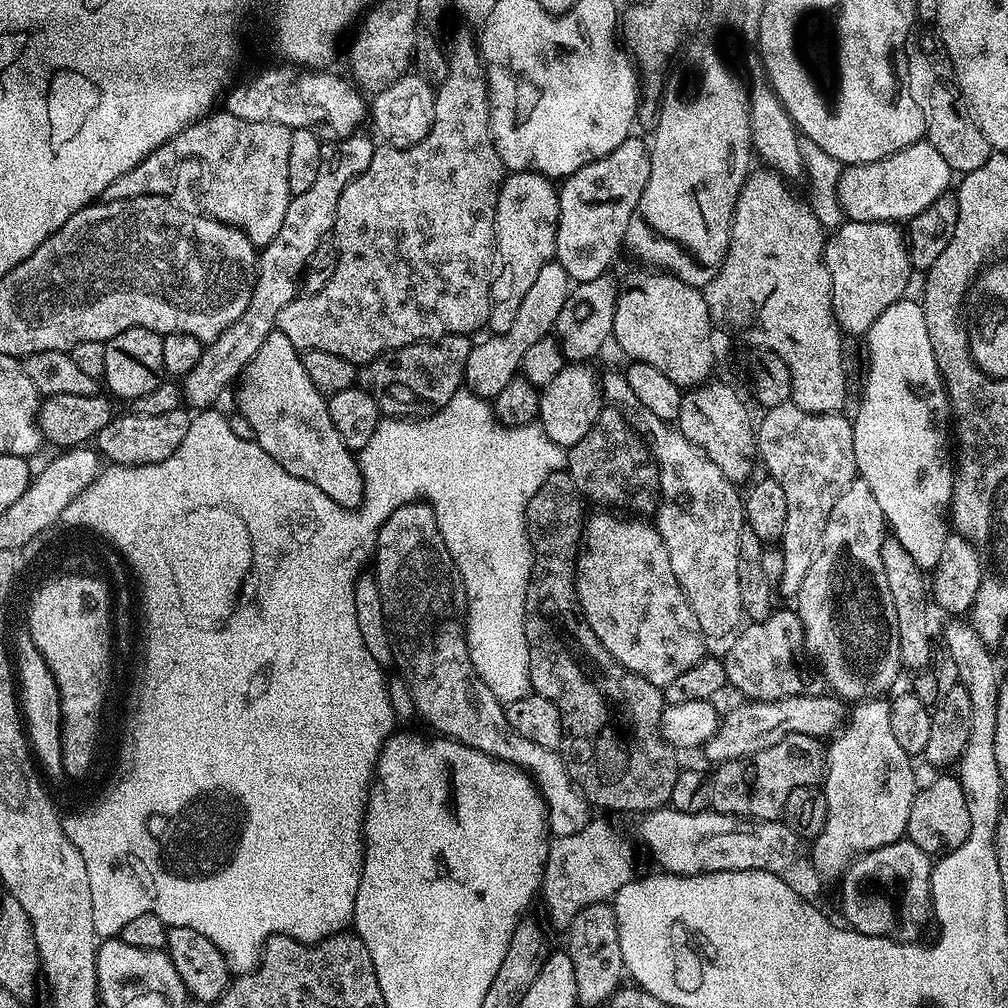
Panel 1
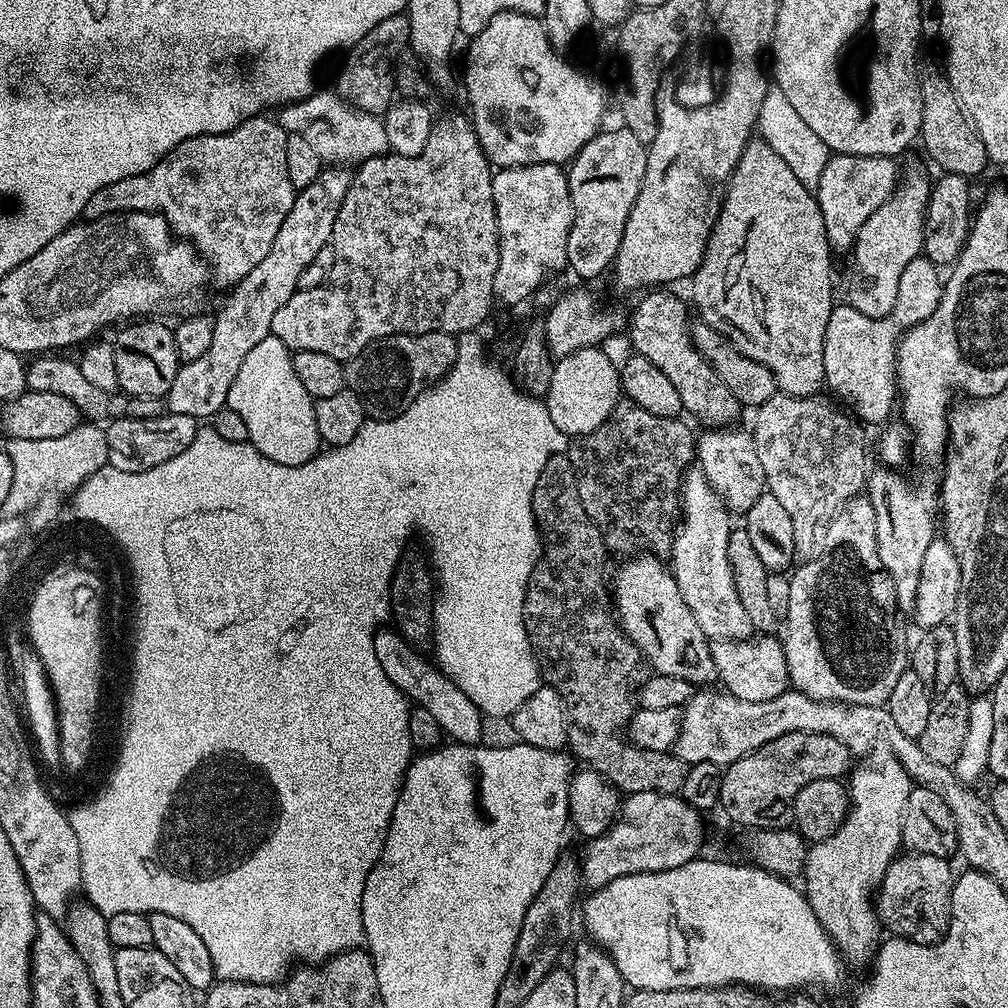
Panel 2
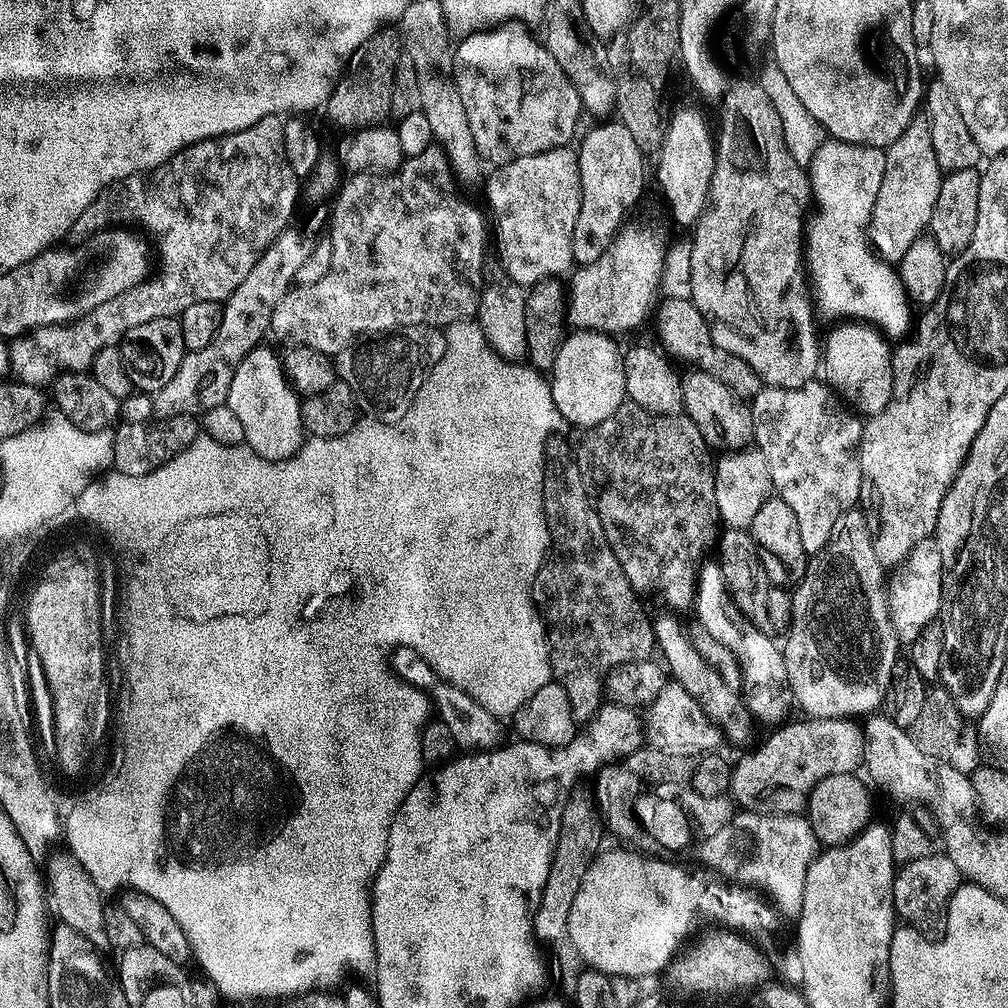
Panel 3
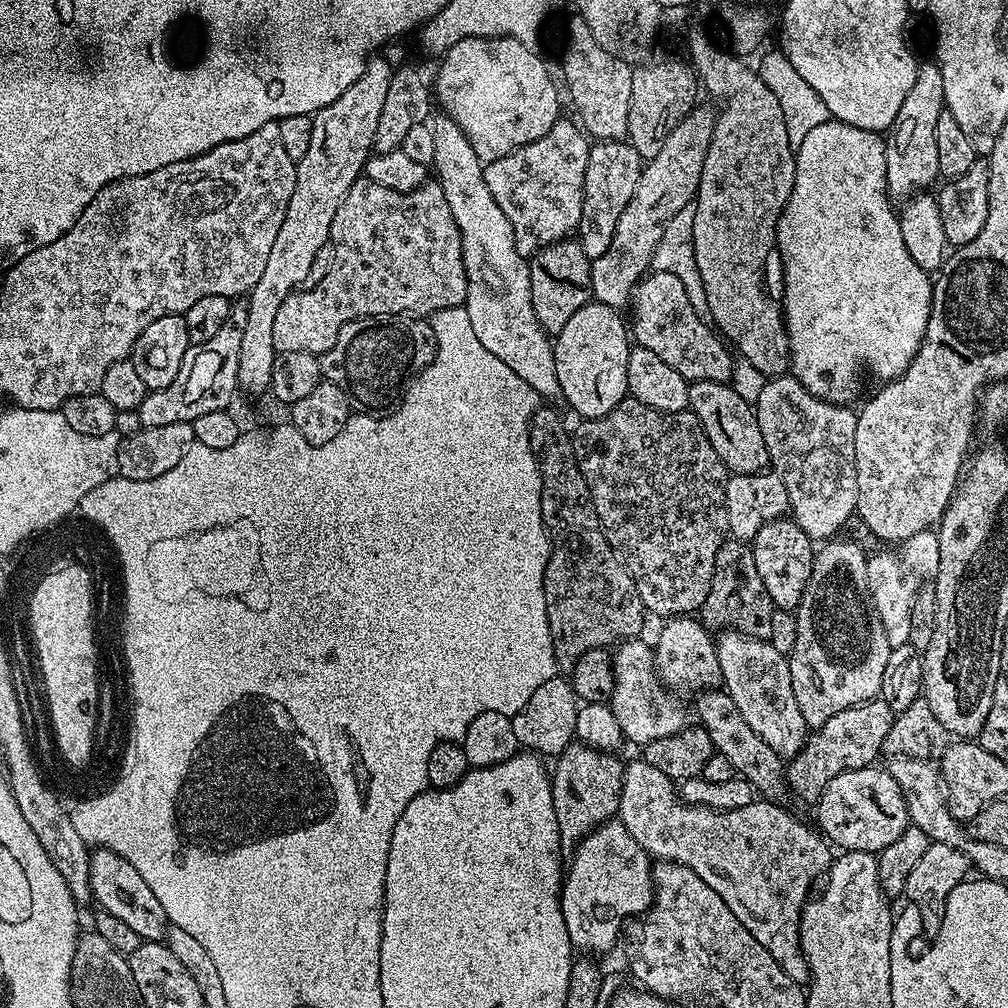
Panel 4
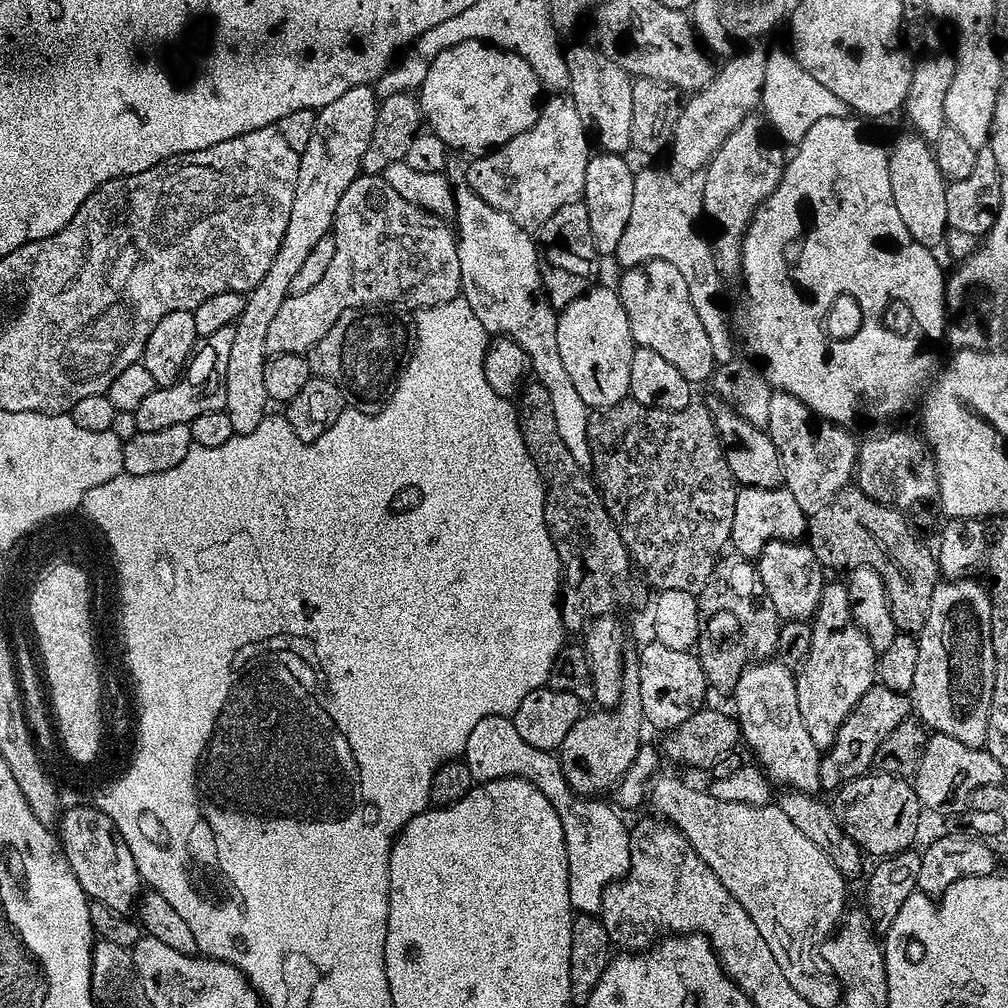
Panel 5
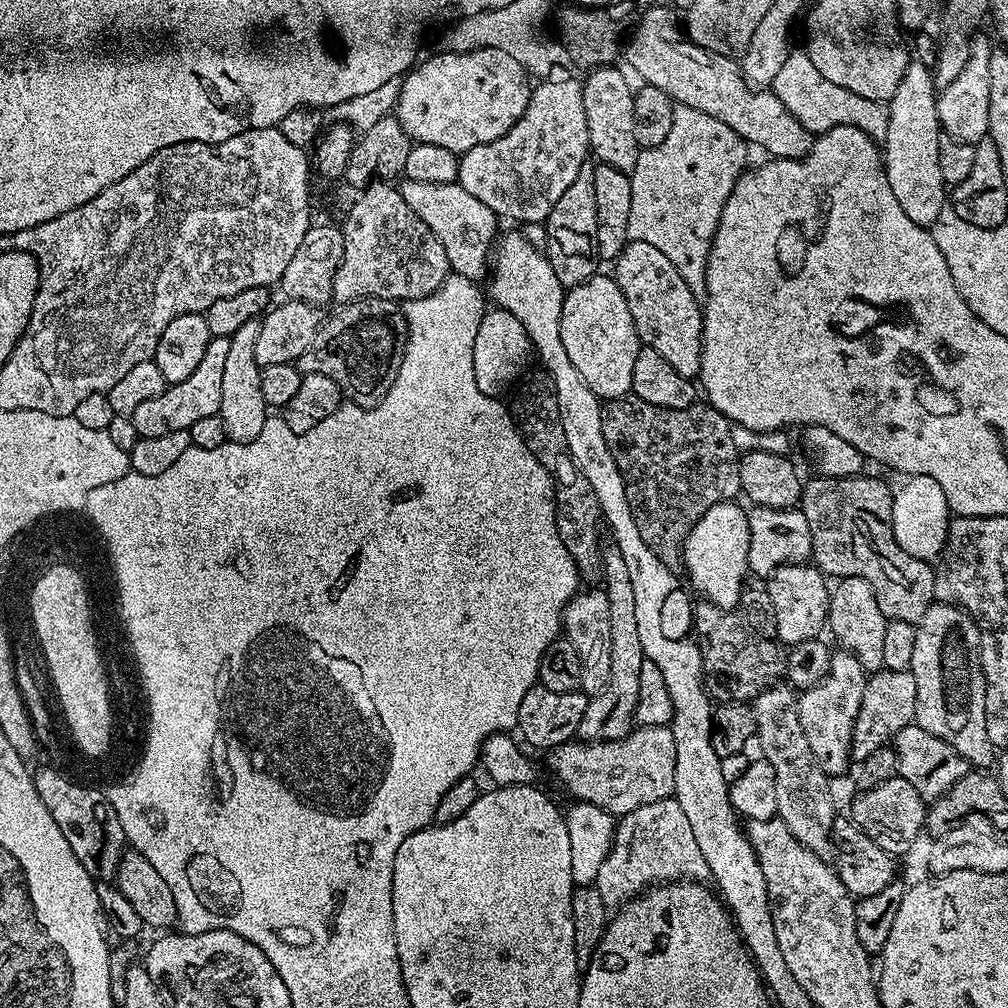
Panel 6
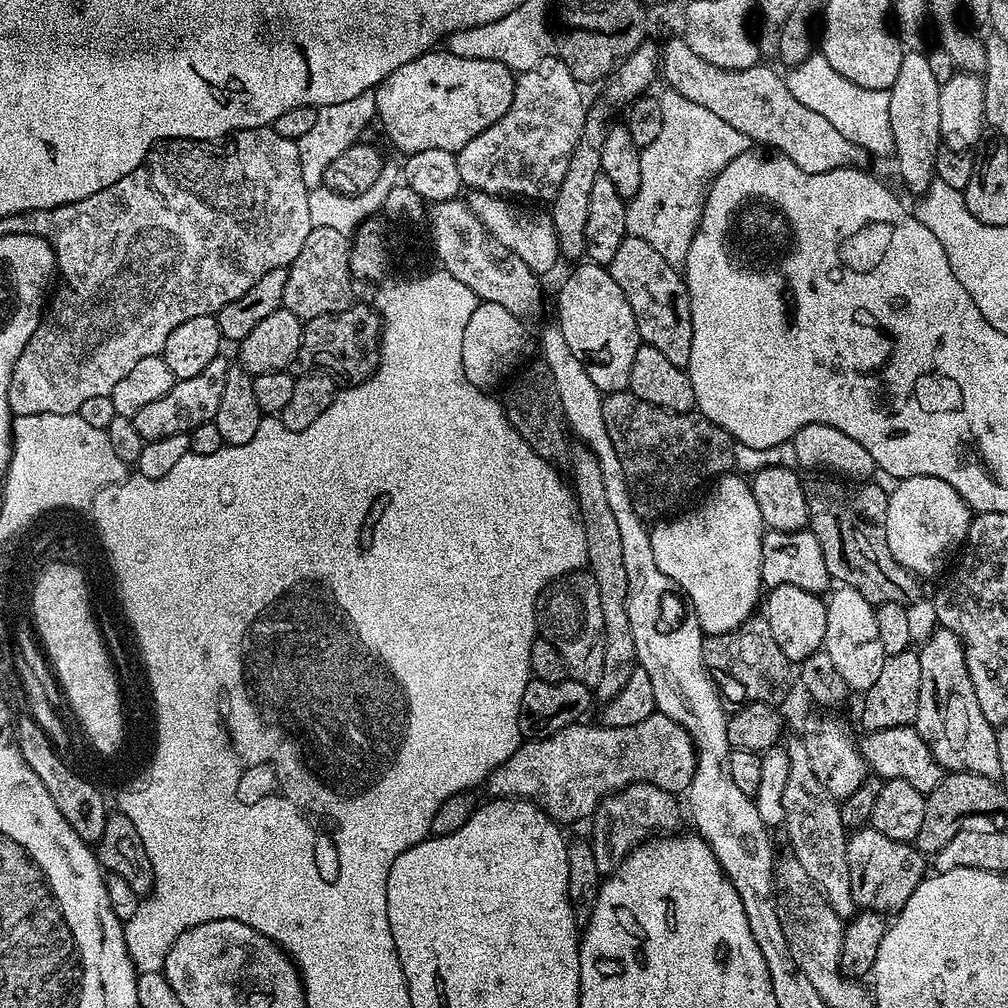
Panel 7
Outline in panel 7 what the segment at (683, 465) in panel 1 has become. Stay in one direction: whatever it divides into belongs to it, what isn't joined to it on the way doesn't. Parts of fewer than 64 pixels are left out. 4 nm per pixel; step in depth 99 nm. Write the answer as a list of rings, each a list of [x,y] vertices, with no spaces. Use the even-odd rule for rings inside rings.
[[[796,738],[786,744],[788,753],[788,773],[786,790],[782,792],[782,810],[784,811],[783,831],[788,831],[788,840],[792,843],[790,854],[802,865],[802,870],[810,874],[810,882],[830,902],[830,910],[847,922],[856,915],[858,909],[854,890],[850,890],[850,862],[848,861],[849,833],[842,826],[840,805],[835,796],[831,796],[818,782],[814,770],[810,767],[810,758],[806,755],[803,739]]]

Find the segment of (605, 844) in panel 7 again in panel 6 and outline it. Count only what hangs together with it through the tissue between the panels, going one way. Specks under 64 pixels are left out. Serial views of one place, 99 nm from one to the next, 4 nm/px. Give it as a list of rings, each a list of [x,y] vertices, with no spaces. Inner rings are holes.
[[[674,798],[650,802],[646,806],[638,806],[638,810],[630,810],[630,814],[616,820],[616,833],[612,836],[612,848],[606,854],[602,866],[598,866],[598,874],[594,887],[602,894],[602,902],[609,910],[615,910],[627,900],[639,896],[641,892],[658,884],[666,884],[674,880],[707,881],[710,877],[710,866],[706,866],[706,858],[702,858],[702,850],[698,850],[698,841],[694,838],[694,830],[687,820],[682,806]]]

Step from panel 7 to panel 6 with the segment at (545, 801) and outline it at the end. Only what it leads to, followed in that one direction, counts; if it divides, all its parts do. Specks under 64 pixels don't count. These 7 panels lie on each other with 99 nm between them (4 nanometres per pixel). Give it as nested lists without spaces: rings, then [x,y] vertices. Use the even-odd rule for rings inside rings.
[[[668,726],[633,727],[628,735],[620,740],[594,740],[591,742],[569,742],[551,749],[548,764],[556,775],[556,780],[572,795],[573,801],[593,804],[606,810],[614,818],[638,810],[650,802],[667,800],[674,793],[674,734]]]

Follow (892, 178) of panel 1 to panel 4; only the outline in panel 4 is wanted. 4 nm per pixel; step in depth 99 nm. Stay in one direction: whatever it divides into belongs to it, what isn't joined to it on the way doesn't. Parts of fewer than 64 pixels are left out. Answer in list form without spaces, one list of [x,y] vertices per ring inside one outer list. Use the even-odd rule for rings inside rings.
[[[829,118],[822,122],[822,126],[814,126],[806,138],[802,138],[802,146],[795,149],[796,173],[794,174],[794,190],[790,190],[790,198],[778,218],[776,227],[776,252],[778,260],[784,263],[784,300],[782,299],[782,311],[784,313],[784,325],[788,331],[788,341],[792,351],[790,361],[791,375],[795,376],[810,394],[822,398],[831,404],[851,405],[852,399],[860,392],[860,379],[864,376],[864,368],[872,376],[877,376],[880,382],[896,379],[903,374],[906,366],[918,354],[922,346],[922,338],[926,334],[926,322],[932,305],[932,285],[929,273],[922,266],[914,262],[906,245],[902,240],[900,229],[900,217],[893,210],[893,201],[888,194],[886,186],[886,140],[879,132],[870,130],[858,130],[858,126],[850,126],[841,120]]]

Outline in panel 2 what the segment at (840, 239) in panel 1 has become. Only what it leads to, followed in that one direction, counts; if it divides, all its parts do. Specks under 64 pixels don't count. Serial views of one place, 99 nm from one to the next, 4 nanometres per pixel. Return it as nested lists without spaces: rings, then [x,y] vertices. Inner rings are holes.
[[[908,164],[905,168],[903,165],[890,198],[886,198],[886,202],[882,202],[866,222],[862,222],[850,249],[857,272],[856,281],[846,296],[847,304],[859,313],[874,319],[891,316],[902,272],[911,259],[921,255],[924,247],[924,219],[933,183],[933,177],[928,177],[922,165]]]

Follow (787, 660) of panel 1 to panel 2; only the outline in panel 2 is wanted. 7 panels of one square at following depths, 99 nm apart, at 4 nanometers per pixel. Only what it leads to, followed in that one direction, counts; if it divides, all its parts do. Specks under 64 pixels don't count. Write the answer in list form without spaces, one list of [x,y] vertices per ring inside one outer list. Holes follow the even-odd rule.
[[[760,634],[747,640],[712,640],[710,654],[719,683],[723,683],[728,695],[737,696],[742,702],[770,702],[789,691],[786,654],[783,643],[775,635]]]

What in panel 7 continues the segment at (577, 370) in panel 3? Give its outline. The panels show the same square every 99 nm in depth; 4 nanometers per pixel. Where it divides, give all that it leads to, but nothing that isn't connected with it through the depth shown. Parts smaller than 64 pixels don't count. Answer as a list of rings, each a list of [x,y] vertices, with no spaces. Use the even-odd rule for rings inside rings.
[[[580,262],[573,268],[576,269],[565,278],[564,285],[561,286],[560,293],[556,296],[557,317],[555,316],[555,319],[562,330],[562,338],[566,338],[566,346],[570,346],[574,358],[582,362],[586,374],[590,374],[590,382],[598,386],[601,394],[625,391],[630,382],[630,369],[634,363],[634,354],[638,354],[642,343],[638,334],[638,326],[634,322],[634,310],[630,310],[630,302],[626,302],[626,294],[622,294],[618,282],[614,282],[614,278],[608,273],[605,265]]]

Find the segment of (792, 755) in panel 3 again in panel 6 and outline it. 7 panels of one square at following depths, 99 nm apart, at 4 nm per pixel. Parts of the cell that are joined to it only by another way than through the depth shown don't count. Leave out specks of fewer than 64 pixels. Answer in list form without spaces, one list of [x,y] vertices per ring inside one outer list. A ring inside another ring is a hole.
[[[883,667],[878,672],[871,673],[866,682],[866,690],[862,690],[862,706],[858,706],[858,718],[852,731],[852,760],[858,761],[874,754],[874,750],[891,745],[896,739],[898,730],[913,723],[916,718],[916,703],[918,702],[918,686],[914,686],[914,674],[909,670],[890,670]]]

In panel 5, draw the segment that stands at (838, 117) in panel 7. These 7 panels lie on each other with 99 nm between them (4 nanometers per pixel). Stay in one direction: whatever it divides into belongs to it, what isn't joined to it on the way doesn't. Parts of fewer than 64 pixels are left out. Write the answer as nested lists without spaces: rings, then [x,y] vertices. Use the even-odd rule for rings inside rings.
[[[791,51],[768,52],[766,58],[766,82],[762,82],[762,112],[768,115],[772,128],[781,136],[785,145],[799,145],[800,139],[822,118],[838,118],[849,115],[850,109],[844,105],[842,98],[837,98],[831,90],[826,90],[818,78],[811,76],[792,55]]]

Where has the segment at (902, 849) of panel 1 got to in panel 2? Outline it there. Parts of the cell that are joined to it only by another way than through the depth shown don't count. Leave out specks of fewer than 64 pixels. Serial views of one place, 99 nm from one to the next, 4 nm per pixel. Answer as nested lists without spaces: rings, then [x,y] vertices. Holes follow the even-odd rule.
[[[921,852],[897,855],[886,870],[880,887],[874,896],[876,915],[881,925],[888,928],[893,937],[901,940],[913,940],[915,944],[938,944],[948,935],[948,921],[952,919],[952,885],[954,871],[943,856],[931,856]]]

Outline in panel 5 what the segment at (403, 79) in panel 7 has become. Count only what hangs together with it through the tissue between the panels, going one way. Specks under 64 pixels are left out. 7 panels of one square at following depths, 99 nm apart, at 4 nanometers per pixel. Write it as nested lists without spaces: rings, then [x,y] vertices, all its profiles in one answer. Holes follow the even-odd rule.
[[[471,40],[458,42],[458,46],[450,46],[450,50],[442,50],[442,54],[428,61],[426,82],[418,89],[418,99],[427,131],[442,138],[448,149],[461,148],[469,152],[469,157],[475,158],[510,142],[510,138],[518,138],[518,134],[534,126],[540,113],[542,89],[539,78],[524,58],[505,48],[496,48],[485,40]]]

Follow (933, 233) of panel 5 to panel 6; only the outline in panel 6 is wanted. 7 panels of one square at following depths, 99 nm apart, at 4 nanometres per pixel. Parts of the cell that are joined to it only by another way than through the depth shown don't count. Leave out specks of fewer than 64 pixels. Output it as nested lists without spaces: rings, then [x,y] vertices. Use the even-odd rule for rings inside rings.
[[[910,62],[902,82],[898,82],[898,89],[888,101],[887,132],[882,142],[885,176],[894,198],[912,222],[927,228],[937,220],[948,198],[938,165],[938,142],[942,129],[937,112],[937,95],[931,69]]]

